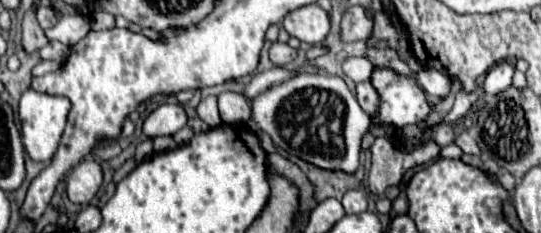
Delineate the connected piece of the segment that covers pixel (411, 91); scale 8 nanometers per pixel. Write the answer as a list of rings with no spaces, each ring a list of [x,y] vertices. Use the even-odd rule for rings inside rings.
[[[377,68],[371,82],[381,98],[381,108],[375,116],[381,124],[419,124],[431,112],[423,90],[413,76],[399,78],[389,68]]]

